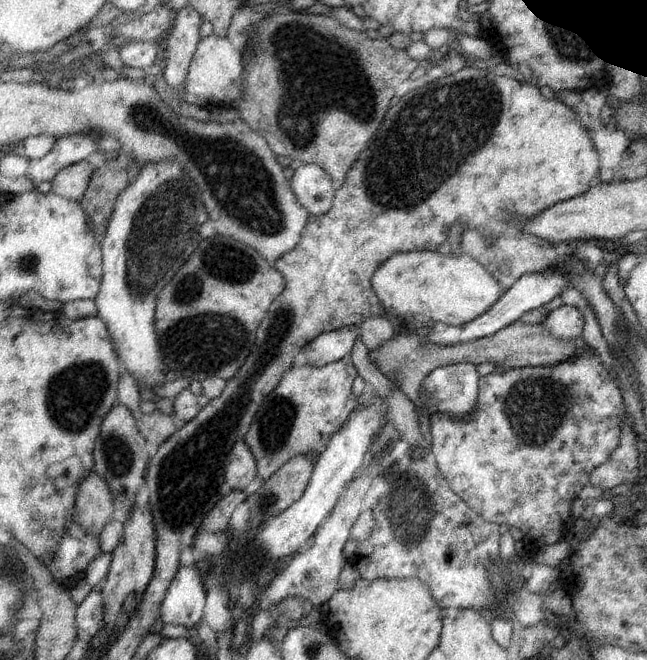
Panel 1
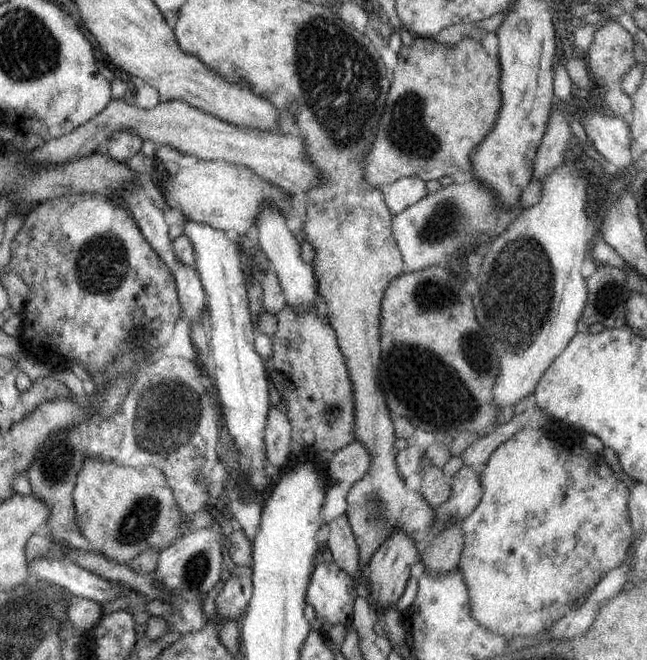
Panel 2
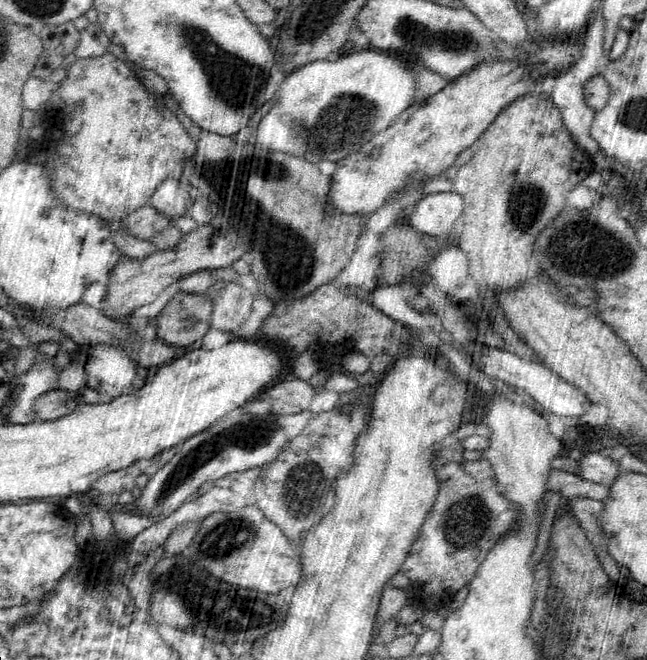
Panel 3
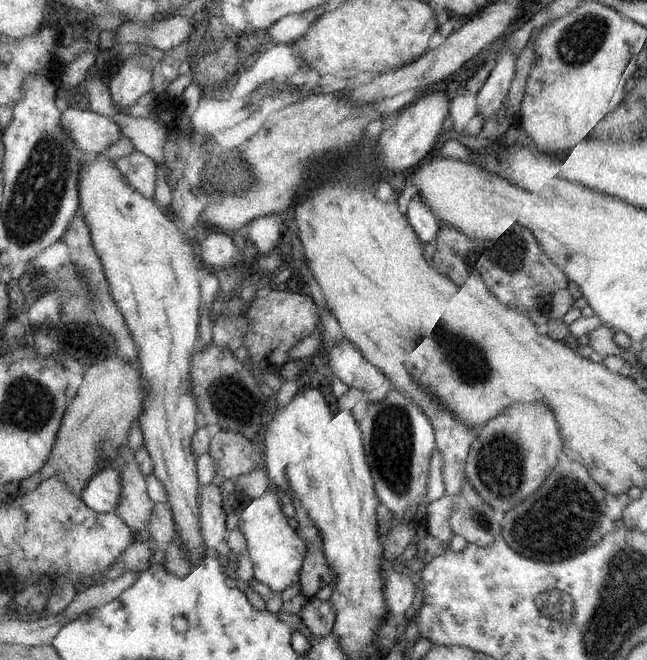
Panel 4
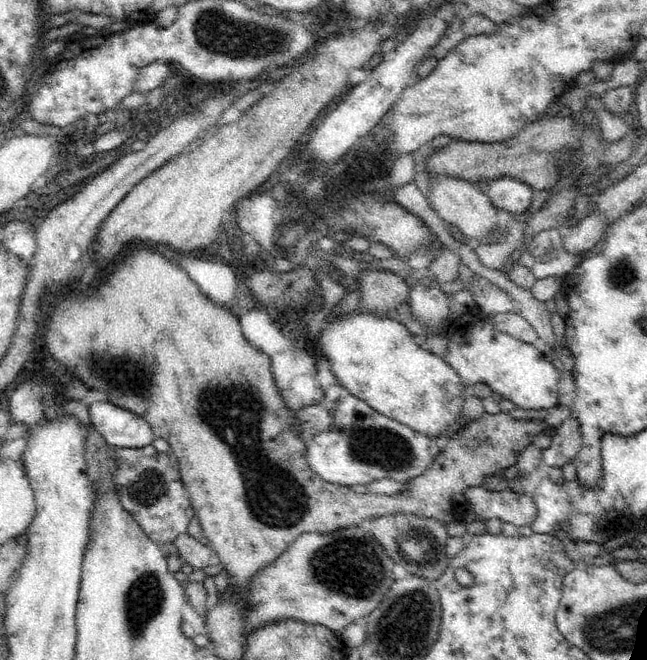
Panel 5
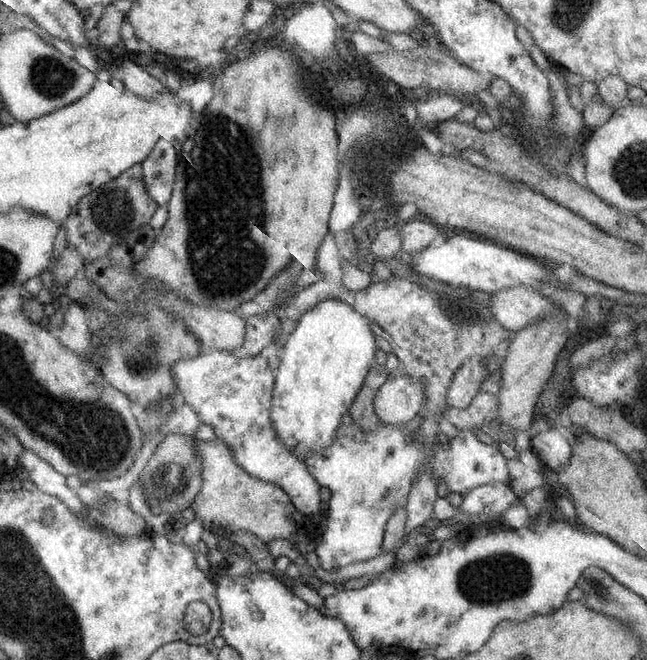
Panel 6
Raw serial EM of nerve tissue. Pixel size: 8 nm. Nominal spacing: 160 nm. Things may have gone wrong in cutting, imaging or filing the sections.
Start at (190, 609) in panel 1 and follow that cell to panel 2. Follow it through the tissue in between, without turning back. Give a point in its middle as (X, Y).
(328, 592)

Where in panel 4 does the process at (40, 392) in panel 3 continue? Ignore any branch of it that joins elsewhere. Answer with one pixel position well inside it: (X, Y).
(180, 610)

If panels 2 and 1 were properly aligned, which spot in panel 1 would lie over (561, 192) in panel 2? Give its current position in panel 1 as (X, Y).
(179, 109)

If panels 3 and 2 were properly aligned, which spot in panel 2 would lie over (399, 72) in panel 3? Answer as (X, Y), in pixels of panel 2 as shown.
(549, 214)

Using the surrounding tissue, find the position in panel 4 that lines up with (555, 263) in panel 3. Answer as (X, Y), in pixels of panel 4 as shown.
(268, 133)

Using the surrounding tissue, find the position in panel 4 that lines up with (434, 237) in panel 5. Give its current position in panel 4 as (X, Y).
(151, 423)

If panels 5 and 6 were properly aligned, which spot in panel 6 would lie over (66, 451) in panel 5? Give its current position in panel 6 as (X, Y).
(114, 135)

